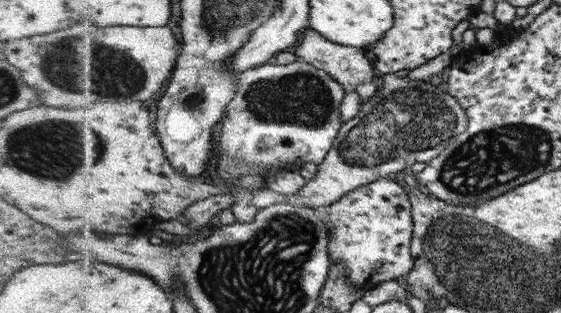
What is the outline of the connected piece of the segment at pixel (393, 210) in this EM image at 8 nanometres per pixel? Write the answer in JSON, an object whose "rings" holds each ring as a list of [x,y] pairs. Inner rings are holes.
{"rings":[[[377,179],[348,192],[329,206],[328,222],[332,231],[329,256],[344,266],[352,283],[363,292],[411,272],[415,257],[409,248],[414,232],[412,204],[408,192],[395,180]]]}

